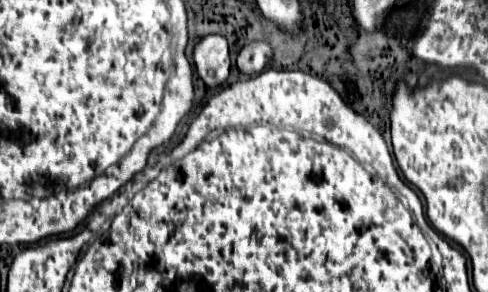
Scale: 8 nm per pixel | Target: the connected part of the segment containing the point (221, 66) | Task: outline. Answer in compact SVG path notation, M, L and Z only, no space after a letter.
M208 35L194 47L194 63L198 75L208 87L218 87L230 73L228 41L222 35Z

